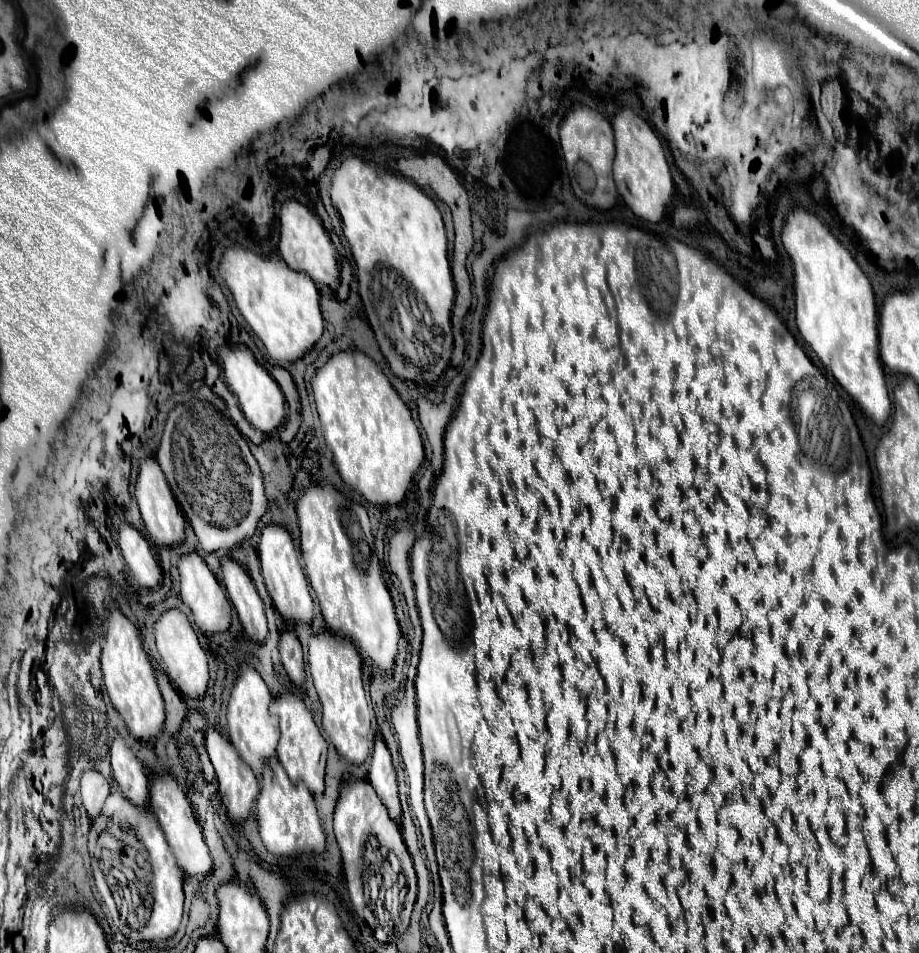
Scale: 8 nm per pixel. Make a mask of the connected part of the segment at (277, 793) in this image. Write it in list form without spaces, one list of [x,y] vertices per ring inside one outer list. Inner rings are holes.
[[[272,758],[264,764],[262,772],[262,788],[256,802],[256,818],[260,828],[260,838],[264,846],[276,856],[294,856],[298,852],[324,852],[324,830],[320,826],[320,818],[316,812],[314,798],[306,784],[292,784],[282,764]]]

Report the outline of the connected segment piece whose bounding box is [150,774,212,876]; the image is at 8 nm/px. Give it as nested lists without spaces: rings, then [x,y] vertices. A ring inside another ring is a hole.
[[[162,774],[152,780],[150,810],[158,818],[158,824],[166,836],[166,842],[172,848],[172,852],[178,860],[178,866],[184,870],[184,874],[186,876],[206,876],[212,870],[212,858],[210,858],[208,846],[202,838],[202,828],[194,816],[192,804],[188,802],[186,794],[180,790],[180,786],[172,774]]]

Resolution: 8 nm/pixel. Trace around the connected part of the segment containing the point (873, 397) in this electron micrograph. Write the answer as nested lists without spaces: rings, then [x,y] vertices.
[[[794,206],[786,212],[786,222],[782,228],[782,244],[794,264],[794,292],[796,292],[796,322],[802,338],[812,346],[822,364],[832,372],[836,382],[856,400],[866,416],[882,424],[888,420],[892,402],[888,396],[882,360],[878,354],[878,316],[876,300],[870,280],[854,260],[854,256],[834,238],[830,228],[804,206]]]

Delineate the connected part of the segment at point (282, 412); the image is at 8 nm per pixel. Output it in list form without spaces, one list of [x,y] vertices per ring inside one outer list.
[[[222,346],[220,360],[224,366],[226,386],[238,398],[240,408],[242,408],[244,416],[248,418],[248,422],[262,432],[270,432],[270,430],[278,428],[286,416],[286,400],[284,400],[284,394],[278,386],[278,382],[268,374],[268,370],[264,366],[258,364],[254,352],[246,346]]]

